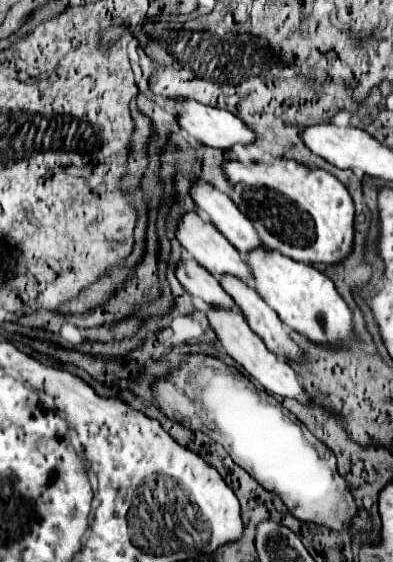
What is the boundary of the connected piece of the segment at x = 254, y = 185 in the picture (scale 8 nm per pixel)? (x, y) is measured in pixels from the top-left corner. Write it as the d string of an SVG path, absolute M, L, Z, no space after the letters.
M274 159L274 163L252 161L250 165L242 161L224 161L222 171L232 189L232 201L236 207L252 221L260 241L264 245L304 263L336 263L342 261L352 251L354 237L354 203L348 189L328 171L310 169L294 159Z

